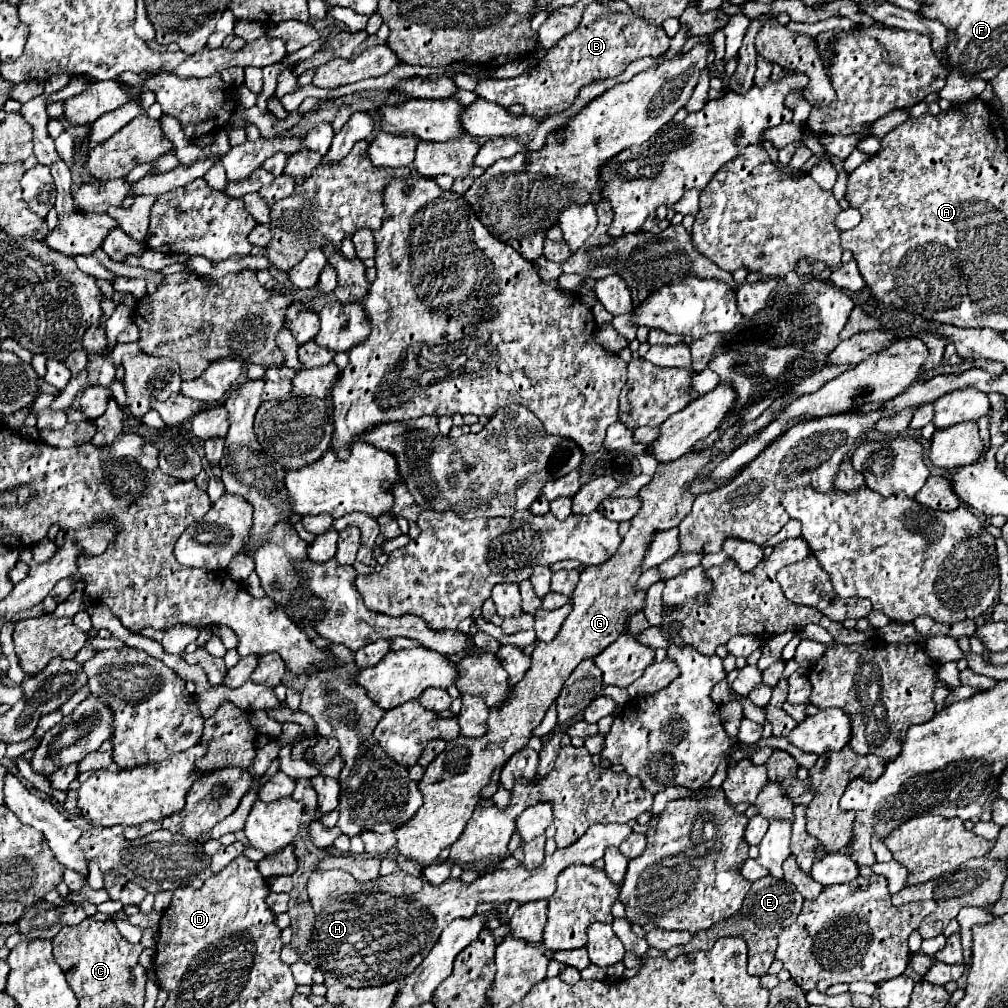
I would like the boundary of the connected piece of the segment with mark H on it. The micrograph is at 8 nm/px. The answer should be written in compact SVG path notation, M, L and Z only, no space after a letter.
M621 823L593 825L571 847L547 855L537 869L529 871L523 865L513 871L495 869L469 885L461 879L429 885L429 881L415 879L403 871L369 883L357 883L349 873L339 869L313 871L307 881L309 901L315 911L313 927L309 927L309 937L305 937L309 945L295 943L295 951L301 961L325 973L325 985L343 983L351 987L375 987L401 981L427 957L441 931L457 917L471 917L477 903L529 903L549 899L555 891L555 879L565 867L573 863L591 865L603 857L607 847L619 847L631 833L633 829Z

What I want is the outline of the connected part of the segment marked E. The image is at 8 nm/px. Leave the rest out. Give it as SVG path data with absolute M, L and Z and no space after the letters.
M763 877L753 881L751 891L747 893L743 907L739 909L739 913L735 913L735 917L723 919L719 923L715 923L711 929L705 931L697 931L693 933L691 941L685 945L675 946L666 951L666 956L673 961L679 955L689 955L689 953L697 953L697 951L709 951L713 947L713 943L719 937L743 937L748 948L748 964L747 971L751 975L765 975L767 969L773 961L773 953L777 949L777 933L781 933L781 929L785 929L787 925L791 925L803 905L803 897L801 893L789 885L787 881L773 881L773 877Z

